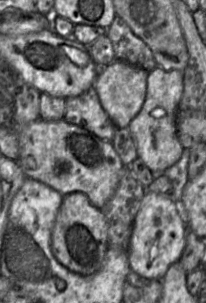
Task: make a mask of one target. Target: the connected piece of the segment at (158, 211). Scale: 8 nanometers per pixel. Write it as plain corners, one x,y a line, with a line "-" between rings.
147,190
134,220
127,250
130,270
147,279
161,280
169,267
180,260
186,232
186,219
179,202

